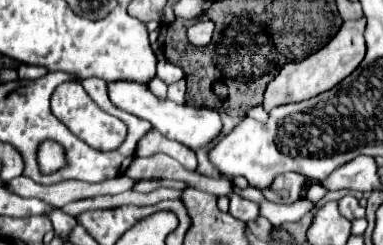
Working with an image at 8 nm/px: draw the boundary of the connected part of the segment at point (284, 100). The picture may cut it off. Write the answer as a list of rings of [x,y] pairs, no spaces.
[[[365,17],[355,19],[355,21],[343,21],[337,35],[325,47],[321,47],[317,53],[305,57],[303,61],[287,63],[279,71],[279,75],[267,85],[265,99],[263,99],[263,109],[271,111],[273,107],[279,107],[279,105],[301,103],[301,101],[307,101],[307,99],[311,99],[319,93],[325,93],[325,91],[333,89],[339,81],[343,81],[349,73],[353,73],[355,67],[363,61],[363,57],[365,57],[363,31],[365,31]]]

